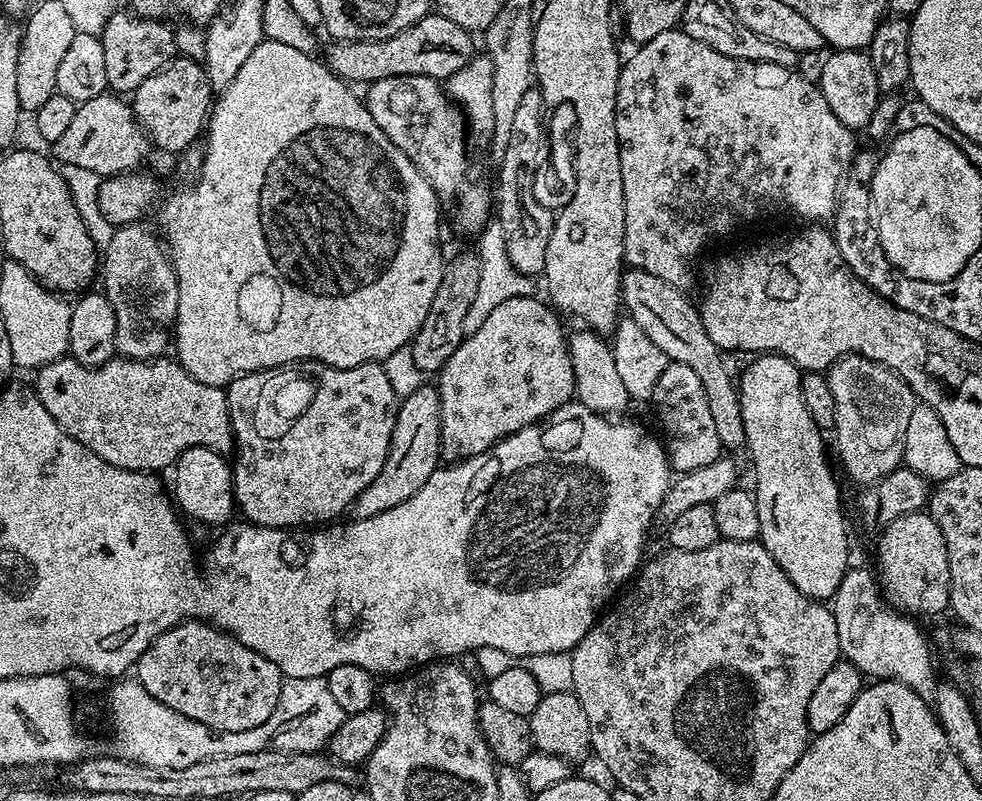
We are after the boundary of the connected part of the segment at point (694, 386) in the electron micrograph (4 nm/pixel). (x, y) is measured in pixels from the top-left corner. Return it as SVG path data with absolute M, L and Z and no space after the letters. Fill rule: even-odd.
M670 362L666 370L662 370L658 386L654 386L650 404L656 407L656 420L660 423L661 432L659 435L673 473L698 470L720 459L722 449L718 442L718 429L714 427L714 417L710 415L706 390L702 390L702 381L698 374L694 374L694 370L690 370L690 366Z

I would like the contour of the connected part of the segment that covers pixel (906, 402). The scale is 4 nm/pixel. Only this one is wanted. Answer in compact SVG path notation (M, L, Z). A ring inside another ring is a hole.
M850 355L840 360L835 360L831 368L827 369L826 379L830 386L830 394L834 394L836 407L836 452L848 471L852 480L857 480L860 486L875 484L883 476L888 476L894 469L901 467L904 459L904 439L907 427L910 426L910 416L914 414L918 405L916 396L910 386L901 377L896 375L891 368L871 360L865 356Z

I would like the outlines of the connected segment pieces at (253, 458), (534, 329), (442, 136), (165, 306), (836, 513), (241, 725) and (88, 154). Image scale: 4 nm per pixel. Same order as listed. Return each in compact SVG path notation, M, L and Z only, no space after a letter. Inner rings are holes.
M371 360L353 368L330 368L318 366L318 392L314 398L292 418L282 434L276 434L276 446L256 436L252 428L252 414L262 390L262 373L245 372L227 385L228 413L232 423L234 457L232 468L232 491L234 504L245 521L260 528L283 528L300 530L305 526L324 526L336 522L343 512L378 478L382 462L390 450L390 438L394 434L398 399L386 376L383 363Z
M535 295L520 296L502 302L500 306L495 307L487 315L486 322L474 334L465 335L464 340L458 346L458 350L454 350L454 354L450 354L450 358L440 369L438 373L438 379L440 379L440 384L438 383L440 394L440 451L445 461L459 462L468 456L477 456L483 452L488 452L500 440L504 440L510 434L528 428L532 424L541 423L573 399L576 383L574 382L574 366L570 362L570 354L568 353L566 331L564 332L563 326L560 325L561 317L543 299L541 299L542 301L538 299Z
M395 76L382 78L378 82L367 85L366 103L374 122L382 126L382 134L418 166L418 170L430 182L441 201L453 200L456 203L456 224L464 232L479 233L488 223L494 212L494 196L484 184L475 184L468 177L468 144L464 141L466 135L466 119L462 111L450 99L447 91L442 87L441 81L429 76Z
M147 223L122 224L102 248L102 291L114 306L116 323L116 350L125 360L153 361L163 357L169 351L170 341L174 336L174 325L178 314L178 278L172 268L172 262L161 237L147 228Z
M760 354L741 376L738 376L742 426L746 430L746 452L752 455L756 467L754 495L760 523L759 543L772 555L774 562L782 566L786 578L802 590L811 600L831 601L842 578L848 573L848 528L844 525L844 512L840 509L840 488L836 476L828 465L824 453L821 429L817 428L806 402L802 398L801 369L785 356Z
M181 620L163 632L138 658L134 676L162 706L170 706L170 710L202 722L202 726L210 726L216 732L241 732L262 726L262 722L274 714L274 706L278 706L282 683L280 667L270 662L270 658L262 658L262 654L250 650L250 646L242 646L242 642L227 632L202 620Z
M105 94L90 98L90 102L77 107L70 127L56 144L51 145L50 152L61 165L83 166L85 170L94 170L94 174L107 178L139 169L148 156L148 148L150 141L140 129L131 103L119 95Z

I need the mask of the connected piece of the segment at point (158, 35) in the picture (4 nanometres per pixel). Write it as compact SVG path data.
M128 10L116 11L106 22L104 31L99 35L102 42L102 51L106 57L106 82L109 89L116 94L131 94L154 74L158 74L171 60L176 59L176 34L170 27L167 28L164 20L150 20L146 16L137 16Z

